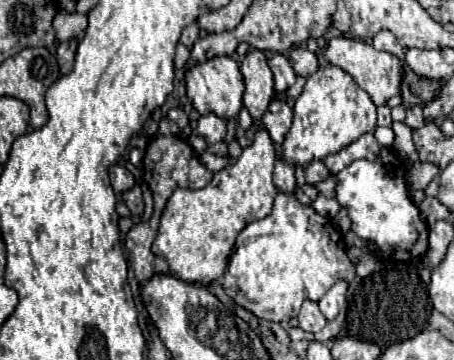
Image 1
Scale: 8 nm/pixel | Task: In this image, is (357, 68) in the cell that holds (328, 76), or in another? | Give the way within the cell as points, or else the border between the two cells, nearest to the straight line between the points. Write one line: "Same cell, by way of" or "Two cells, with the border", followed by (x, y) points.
Two cells, with the border (325, 63), (336, 65), (349, 73), (355, 80), (355, 83), (369, 94), (369, 97), (371, 97), (373, 103), (378, 108)

